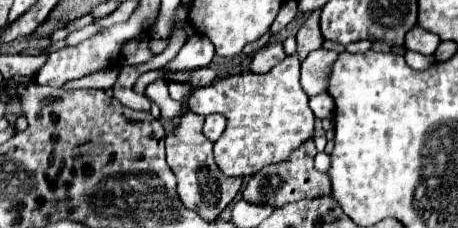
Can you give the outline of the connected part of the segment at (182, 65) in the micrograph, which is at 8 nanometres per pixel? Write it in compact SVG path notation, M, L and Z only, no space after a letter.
M192 35L184 43L180 53L166 67L162 67L164 77L168 77L176 71L194 71L198 67L206 67L206 65L210 65L212 55L214 55L212 43L204 35Z

